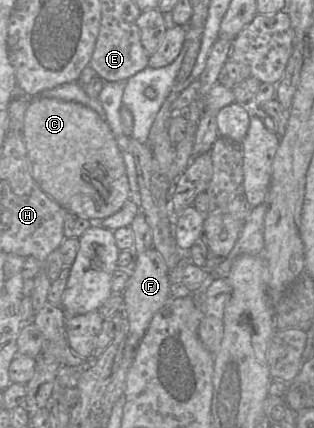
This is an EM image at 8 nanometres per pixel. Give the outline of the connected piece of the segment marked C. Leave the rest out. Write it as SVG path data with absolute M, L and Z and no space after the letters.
M40 96L30 98L24 116L23 136L30 172L39 188L68 213L93 223L99 223L119 211L130 199L130 188L116 136L107 120L103 120L93 109L79 103Z

